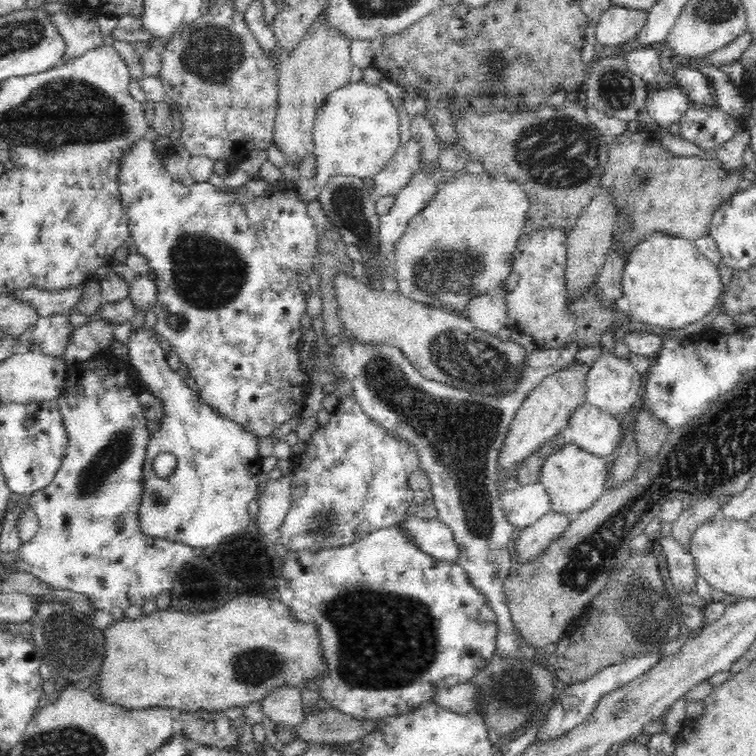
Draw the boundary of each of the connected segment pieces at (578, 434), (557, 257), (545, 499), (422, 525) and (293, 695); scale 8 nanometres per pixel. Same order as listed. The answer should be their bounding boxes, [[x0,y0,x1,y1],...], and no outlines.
[[568,400,623,456],[501,224,633,352],[501,481,553,529],[398,515,458,562],[260,686,304,745]]

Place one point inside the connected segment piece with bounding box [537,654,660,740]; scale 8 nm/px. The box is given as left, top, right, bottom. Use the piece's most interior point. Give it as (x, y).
(574, 704)

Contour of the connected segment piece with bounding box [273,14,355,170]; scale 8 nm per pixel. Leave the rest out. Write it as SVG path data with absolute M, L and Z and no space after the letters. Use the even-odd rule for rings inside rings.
M320 15L307 29L298 44L284 56L279 66L279 107L275 120L273 144L286 159L286 166L299 170L300 164L310 156L316 154L316 121L319 112L326 106L329 96L335 90L341 89L349 83L352 68L355 64L351 59L351 40L340 33L332 31L324 23L324 15Z

